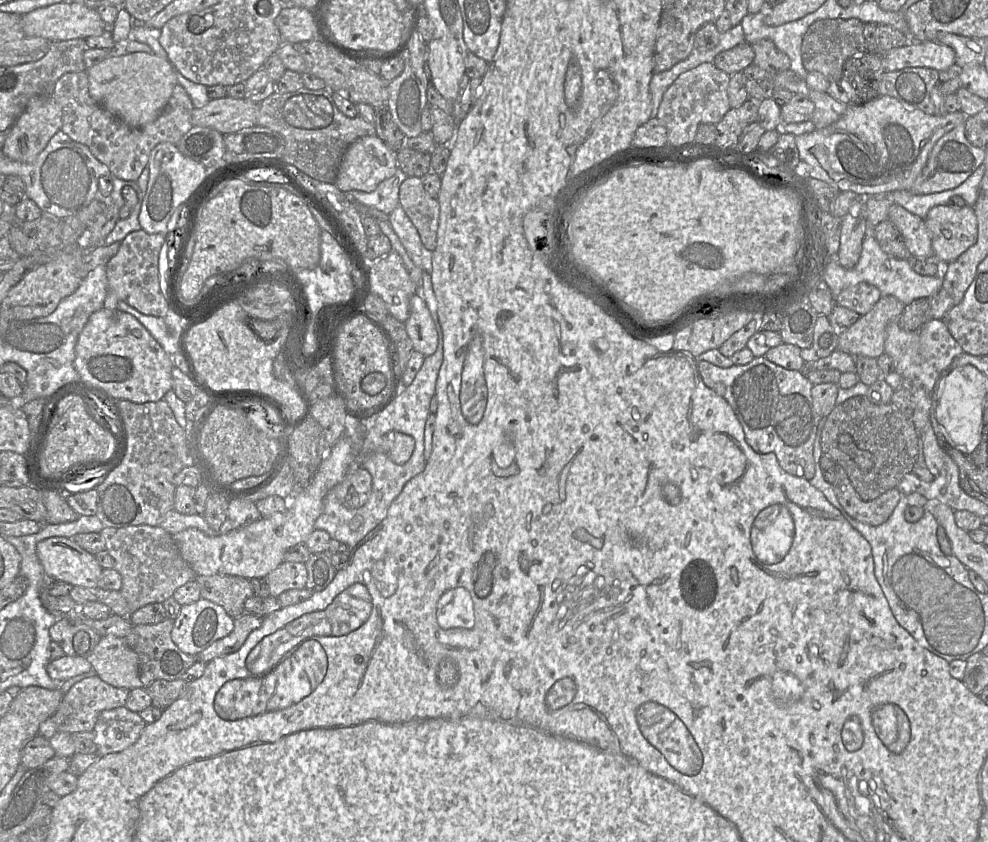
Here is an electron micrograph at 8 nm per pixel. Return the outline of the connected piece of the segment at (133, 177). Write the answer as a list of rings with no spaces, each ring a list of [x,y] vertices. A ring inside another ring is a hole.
[[[87,71],[71,72],[61,76],[52,95],[62,112],[62,128],[73,141],[89,148],[91,153],[111,171],[111,174],[128,181],[137,181],[148,165],[151,151],[160,143],[178,144],[193,127],[194,106],[186,90],[178,83],[159,117],[139,128],[125,124],[100,106],[89,93]]]

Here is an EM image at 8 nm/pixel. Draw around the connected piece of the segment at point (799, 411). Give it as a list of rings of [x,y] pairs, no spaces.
[[[764,356],[754,357],[754,359],[747,364],[744,364],[744,365],[734,364],[728,368],[722,368],[722,367],[716,366],[705,360],[698,360],[697,367],[698,367],[699,375],[702,378],[704,384],[710,389],[712,389],[713,391],[715,391],[718,395],[722,396],[732,407],[733,411],[736,414],[736,417],[738,418],[743,428],[745,440],[754,451],[758,453],[763,453],[763,454],[774,453],[777,457],[778,463],[781,466],[781,468],[793,476],[802,477],[808,481],[811,478],[813,478],[815,474],[815,465],[814,465],[814,458],[813,458],[813,443],[814,443],[816,432],[818,429],[818,424],[822,417],[820,417],[820,415],[815,410],[814,401],[811,394],[811,390],[814,384],[812,384],[810,380],[806,377],[804,370],[797,371],[797,370],[785,369],[769,361]]]

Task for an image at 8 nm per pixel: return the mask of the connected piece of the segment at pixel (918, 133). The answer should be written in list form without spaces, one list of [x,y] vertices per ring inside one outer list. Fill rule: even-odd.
[[[880,95],[862,104],[848,105],[846,113],[835,123],[795,136],[800,159],[810,166],[810,177],[822,180],[839,191],[852,191],[859,195],[877,195],[894,191],[910,191],[926,165],[935,143],[968,116],[963,112],[929,115],[921,110],[906,107],[894,97]]]

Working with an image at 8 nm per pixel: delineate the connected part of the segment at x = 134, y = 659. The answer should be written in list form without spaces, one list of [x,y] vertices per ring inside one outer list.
[[[114,635],[101,637],[87,660],[96,675],[111,686],[129,690],[142,687],[137,654],[124,638]]]

